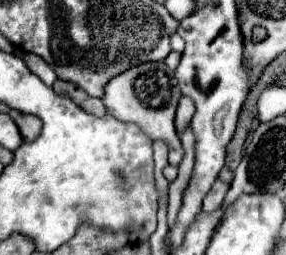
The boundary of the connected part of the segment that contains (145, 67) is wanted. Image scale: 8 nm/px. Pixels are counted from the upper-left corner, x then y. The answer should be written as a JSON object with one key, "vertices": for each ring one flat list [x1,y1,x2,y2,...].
{"vertices":[[147,62,115,76,105,86,103,102,107,106,107,112,117,120,139,124,139,128,143,128,143,132,147,132,153,142,163,140,169,148,169,164,179,166,183,158,183,146,175,130,175,108,179,104,179,98,181,90,177,86,173,70,169,70,165,62]]}

